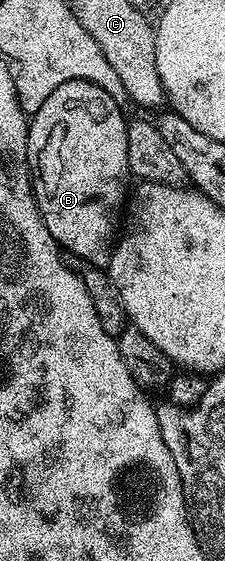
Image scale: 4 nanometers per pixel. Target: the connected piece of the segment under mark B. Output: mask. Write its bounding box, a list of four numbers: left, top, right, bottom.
[27,80,129,267]

